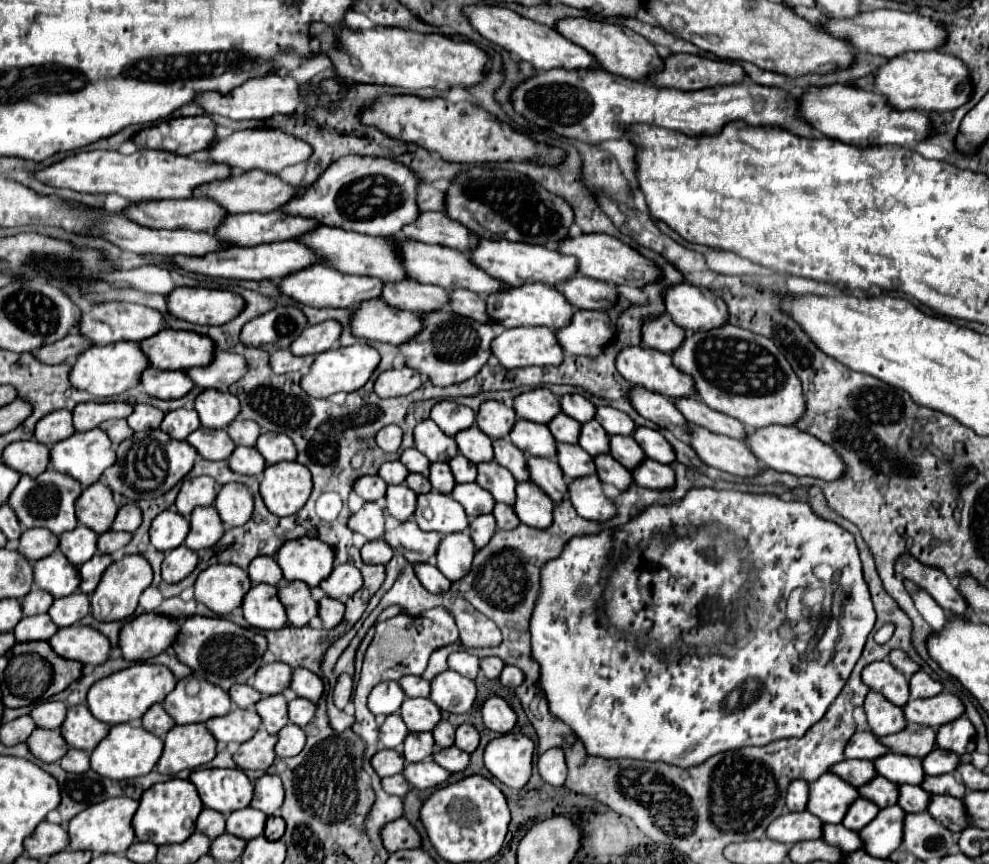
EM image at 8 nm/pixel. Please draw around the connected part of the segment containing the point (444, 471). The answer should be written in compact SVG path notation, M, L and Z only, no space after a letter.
M434 462L428 470L428 478L432 482L432 488L440 494L450 494L456 486L454 476L450 474L450 466L446 462Z

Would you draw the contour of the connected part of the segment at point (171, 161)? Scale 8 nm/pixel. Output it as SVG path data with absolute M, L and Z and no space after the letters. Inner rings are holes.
M92 150L80 152L76 156L64 158L50 168L38 172L38 180L48 186L70 188L76 192L90 194L120 194L130 200L182 200L192 198L194 190L206 182L216 182L220 178L230 178L230 166L216 162L198 162L190 156L178 156L164 150L140 150L130 156L112 150Z

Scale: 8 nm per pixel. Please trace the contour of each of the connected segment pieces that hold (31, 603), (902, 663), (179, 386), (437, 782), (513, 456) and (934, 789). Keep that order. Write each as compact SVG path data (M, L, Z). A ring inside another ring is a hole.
M34 588L26 598L22 598L24 616L34 616L34 614L48 612L48 608L52 606L52 602L54 602L54 596L50 592Z
M892 650L890 656L888 656L888 660L890 660L890 664L896 666L908 680L912 678L912 674L916 674L916 672L920 670L920 666L918 666L914 660L910 660L908 654L902 652L902 650Z
M150 368L142 374L142 388L152 394L154 398L160 400L176 400L186 396L192 388L194 382L190 382L188 374L184 370L158 370L158 368Z
M422 760L418 764L406 764L402 774L408 778L408 782L414 788L420 788L420 790L442 786L452 776L442 766L438 766L434 760Z
M508 438L494 440L494 454L496 454L496 462L508 468L516 478L516 482L530 480L528 478L530 474L526 474L526 454L522 454Z
M954 774L926 776L922 788L930 794L948 794L954 798L962 798L962 794L966 794L966 786L962 786L962 782Z

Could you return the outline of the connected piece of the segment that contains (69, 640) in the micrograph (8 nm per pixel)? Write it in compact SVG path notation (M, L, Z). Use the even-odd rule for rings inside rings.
M74 624L70 628L60 628L50 640L56 654L68 660L78 660L82 664L104 664L110 656L110 640L90 626Z

